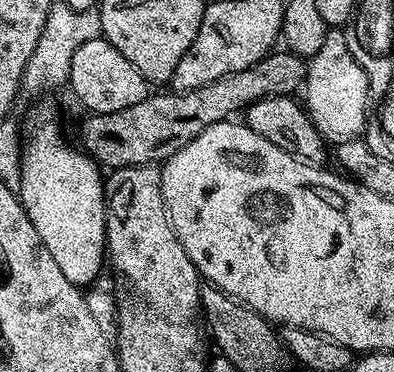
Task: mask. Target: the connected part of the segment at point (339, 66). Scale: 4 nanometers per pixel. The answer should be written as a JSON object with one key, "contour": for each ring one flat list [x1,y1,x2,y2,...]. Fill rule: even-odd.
{"contour":[[339,26,330,27,324,45,317,54,310,57,307,79,304,80,303,97,308,115,315,128,328,143,347,144,358,139,366,128,367,114,361,109,370,103,368,76,365,67,356,62,355,55,349,52,346,44,346,31]]}

